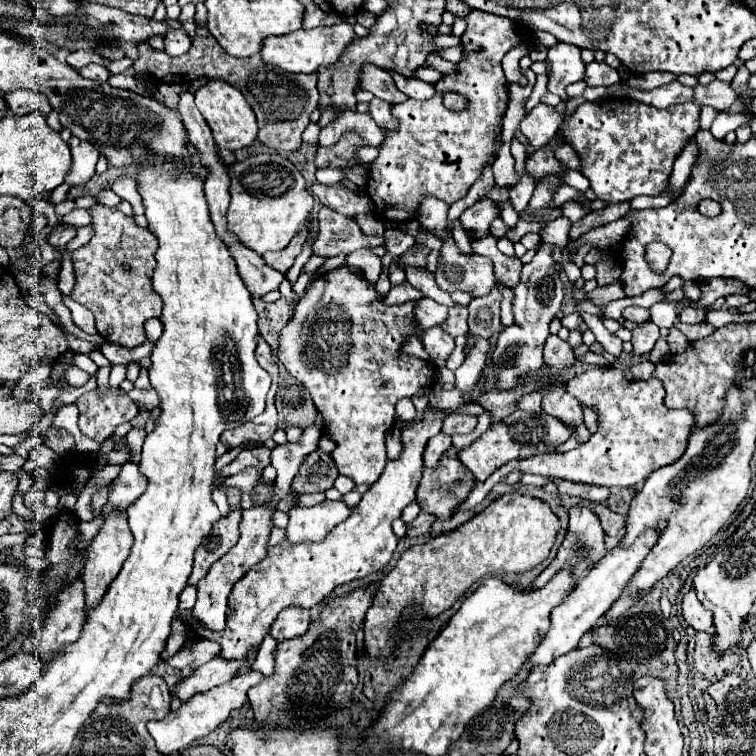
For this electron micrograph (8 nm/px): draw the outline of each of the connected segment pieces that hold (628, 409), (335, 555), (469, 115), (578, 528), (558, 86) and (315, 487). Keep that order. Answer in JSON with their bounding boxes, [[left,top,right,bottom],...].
[[455,367,693,513],[199,389,463,657],[367,11,531,225],[533,505,605,587],[545,43,585,101],[291,451,339,495]]

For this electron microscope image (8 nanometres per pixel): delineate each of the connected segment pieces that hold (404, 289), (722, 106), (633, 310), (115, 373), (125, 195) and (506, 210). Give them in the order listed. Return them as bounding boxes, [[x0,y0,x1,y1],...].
[[385,281,425,305],[693,79,737,111],[623,307,651,323],[109,365,127,387],[111,175,143,215],[500,201,519,231]]

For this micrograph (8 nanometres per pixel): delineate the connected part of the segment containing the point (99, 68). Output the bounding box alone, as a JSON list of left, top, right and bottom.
[79,63,109,81]

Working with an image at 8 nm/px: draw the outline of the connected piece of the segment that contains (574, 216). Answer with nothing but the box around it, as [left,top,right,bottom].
[559,201,589,223]

